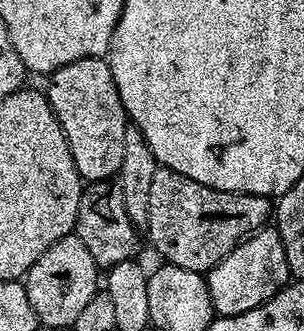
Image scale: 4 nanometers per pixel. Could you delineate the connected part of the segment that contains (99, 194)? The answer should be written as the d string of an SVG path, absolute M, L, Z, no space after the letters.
M116 180L91 182L83 189L73 233L82 241L84 248L92 252L92 260L96 260L99 268L109 268L139 257L140 230L132 224L132 220L128 220L128 212L124 208L124 192Z

